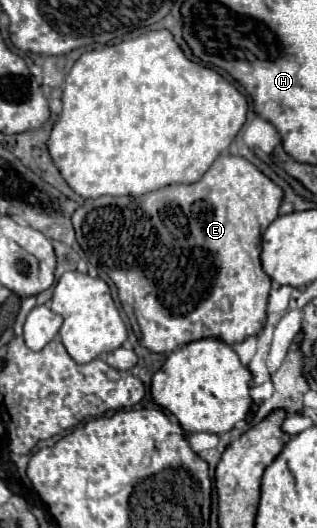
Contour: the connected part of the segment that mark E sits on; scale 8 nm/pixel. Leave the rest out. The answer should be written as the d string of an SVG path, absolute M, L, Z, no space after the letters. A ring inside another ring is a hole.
M223 153L207 169L207 173L201 177L201 181L197 181L193 185L169 185L169 187L163 187L159 191L153 191L153 193L147 193L141 197L99 197L99 199L91 199L91 201L85 201L81 207L75 209L71 221L73 221L81 249L83 251L87 249L89 253L97 253L101 269L117 285L123 311L127 313L129 323L131 323L133 333L137 335L139 343L153 353L165 355L165 353L175 351L175 347L183 347L191 341L213 337L213 339L221 339L227 345L235 345L235 343L241 343L247 337L257 335L261 331L263 321L267 317L265 309L267 309L267 297L269 297L269 289L271 289L271 279L263 273L261 259L259 259L259 255L261 255L261 227L267 227L277 217L281 199L283 199L283 191L271 179L267 179L253 163L249 163L243 157L233 157L229 153Z

